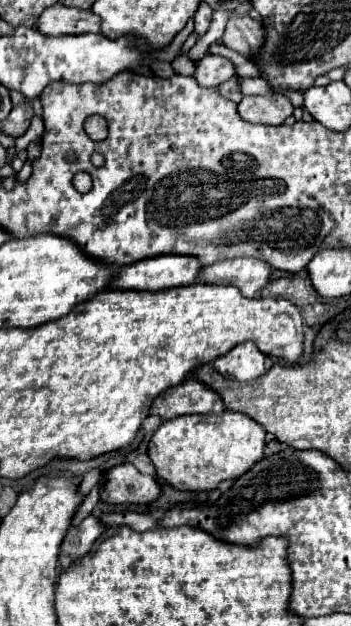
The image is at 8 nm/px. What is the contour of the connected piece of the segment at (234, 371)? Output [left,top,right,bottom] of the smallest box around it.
[214,343,266,381]

